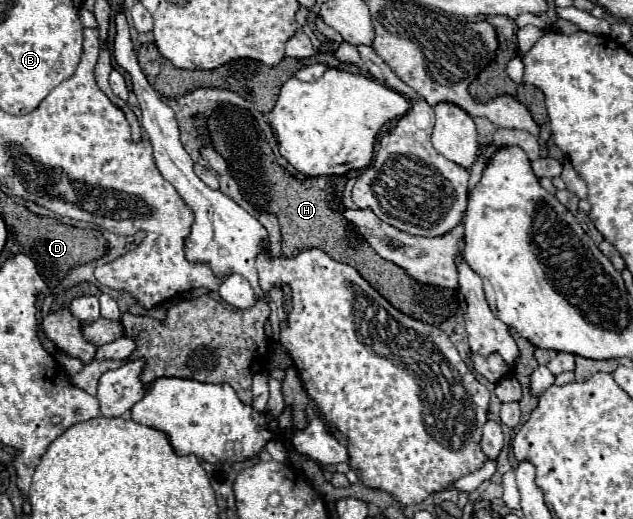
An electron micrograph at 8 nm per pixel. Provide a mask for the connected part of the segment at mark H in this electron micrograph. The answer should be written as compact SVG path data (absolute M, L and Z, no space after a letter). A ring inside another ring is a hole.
M219 105L217 109L213 109L213 113L209 115L207 119L207 135L209 135L209 141L211 145L215 147L215 151L227 161L229 165L229 173L235 177L235 181L239 183L239 189L243 193L243 197L259 211L267 211L267 213L273 213L277 215L279 219L279 225L281 225L281 235L283 235L283 255L285 257L293 257L297 255L299 251L303 249L311 249L311 247L317 247L317 249L323 249L331 259L335 261L341 261L341 263L347 263L351 267L355 267L365 281L369 281L371 287L375 287L393 307L397 307L401 313L409 315L409 317L415 317L423 323L439 323L439 321L445 321L447 317L455 315L457 311L457 297L455 297L455 291L451 289L441 289L441 287L433 287L433 285L423 285L419 281L415 281L405 269L397 267L395 263L391 261L385 261L383 257L379 257L373 247L365 241L363 235L359 235L357 227L345 219L343 211L345 211L345 205L341 201L343 197L343 189L345 189L345 183L347 183L347 177L345 175L321 175L321 177L307 177L307 181L299 181L297 177L293 177L289 171L285 171L277 161L275 161L275 155L263 135L263 131L257 127L257 121L253 119L253 115L247 111L247 109L241 109L237 105Z

